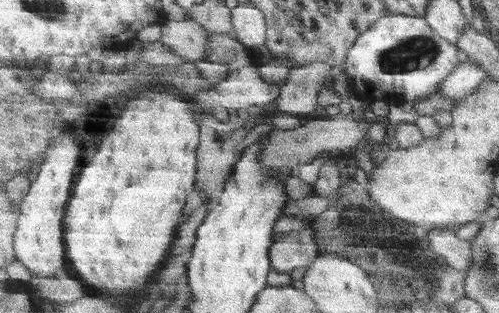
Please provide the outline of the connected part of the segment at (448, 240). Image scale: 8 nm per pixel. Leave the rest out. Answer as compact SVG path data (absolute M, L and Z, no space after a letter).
M432 229L426 232L428 232L426 240L432 241L430 249L436 251L446 265L464 273L472 268L473 251L470 240L460 239L452 230Z

